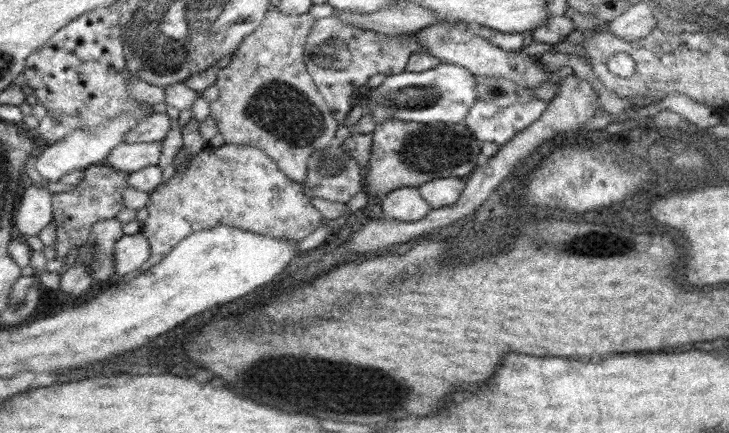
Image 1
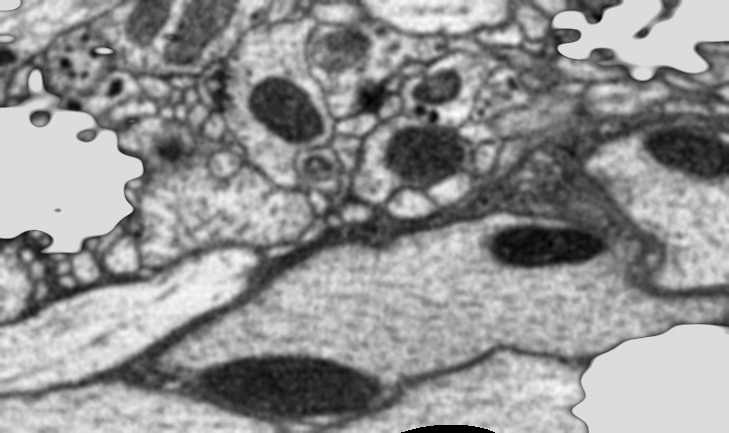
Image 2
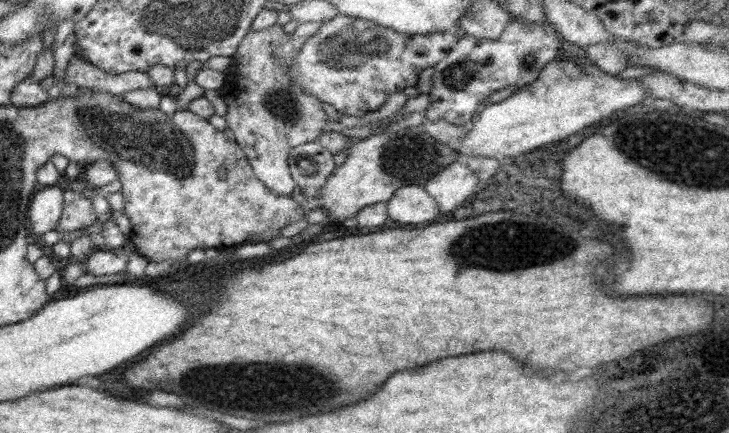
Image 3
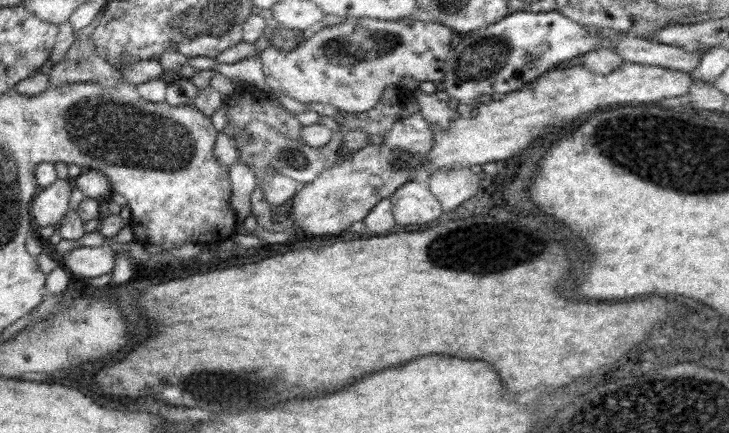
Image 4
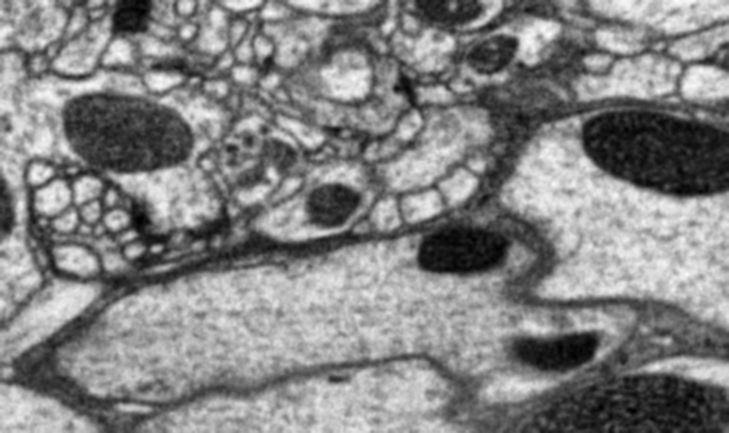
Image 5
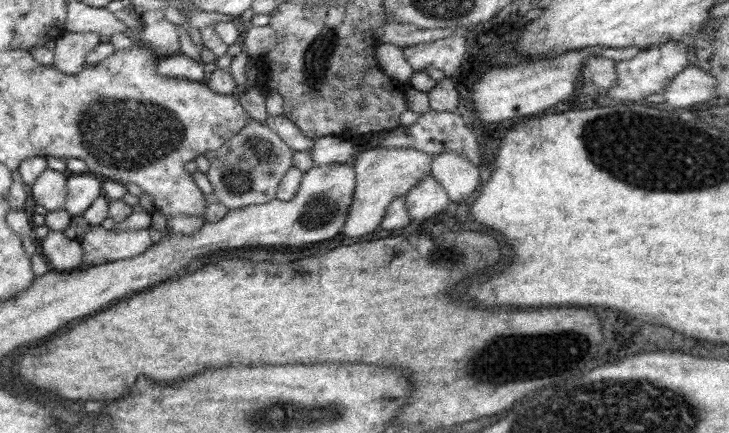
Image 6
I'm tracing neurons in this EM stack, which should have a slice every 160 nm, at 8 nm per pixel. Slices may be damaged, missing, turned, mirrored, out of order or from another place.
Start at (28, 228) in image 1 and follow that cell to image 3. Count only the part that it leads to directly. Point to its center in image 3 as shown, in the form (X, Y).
(48, 207)

